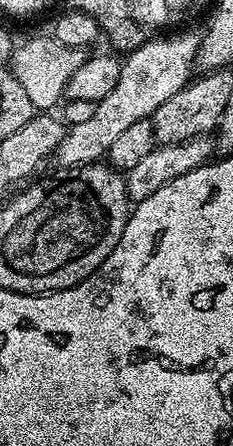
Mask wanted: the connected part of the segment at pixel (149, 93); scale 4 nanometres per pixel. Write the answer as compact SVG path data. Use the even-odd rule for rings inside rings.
M183 30L153 36L121 61L118 84L114 84L110 93L96 103L94 116L90 116L90 120L85 120L83 124L67 127L54 155L57 167L89 166L91 162L101 161L107 155L110 144L118 140L121 132L138 124L138 120L151 119L155 110L162 107L170 96L188 85L196 63L201 35L192 30Z

